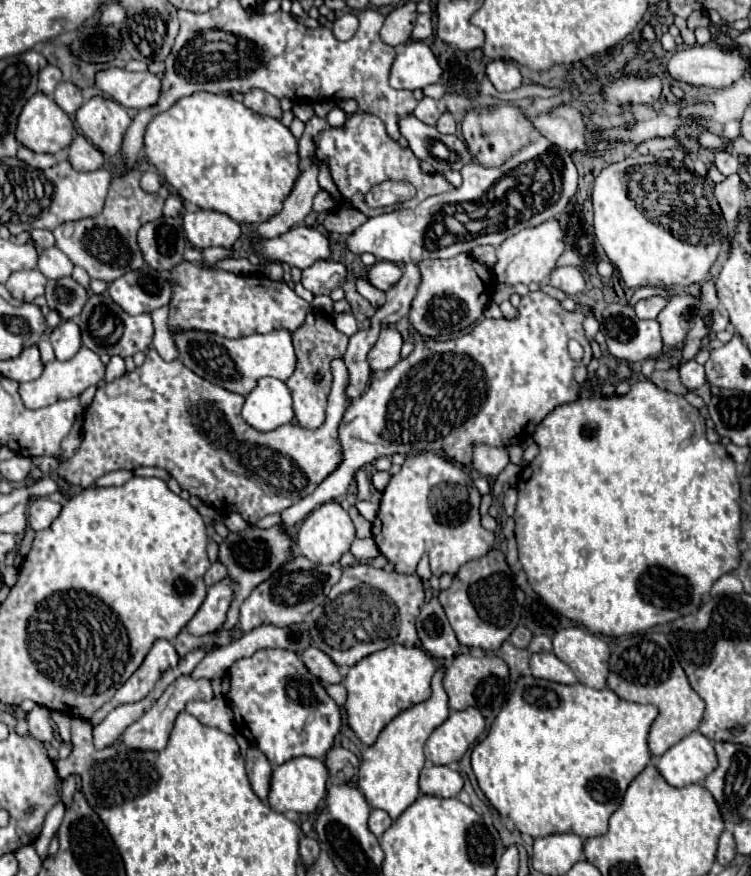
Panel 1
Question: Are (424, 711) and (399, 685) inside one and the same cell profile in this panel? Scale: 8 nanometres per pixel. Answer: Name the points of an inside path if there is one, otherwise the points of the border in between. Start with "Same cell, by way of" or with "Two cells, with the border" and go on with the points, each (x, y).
Two cells, with the border (377, 741), (383, 728), (395, 716), (398, 716), (403, 710), (419, 704), (419, 702), (424, 702), (431, 696), (431, 682), (438, 666)

